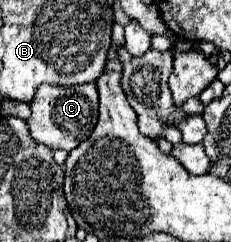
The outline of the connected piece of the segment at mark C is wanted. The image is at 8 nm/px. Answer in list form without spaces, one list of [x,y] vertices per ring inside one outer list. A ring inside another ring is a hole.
[[[95,82],[77,84],[77,86],[41,84],[37,88],[37,96],[33,98],[33,104],[31,104],[33,114],[27,120],[27,124],[33,140],[49,148],[65,148],[71,152],[93,132],[97,124],[97,108],[99,108],[99,94],[97,94]]]

